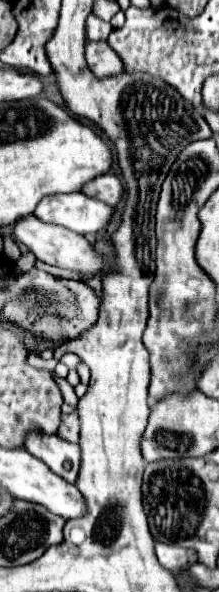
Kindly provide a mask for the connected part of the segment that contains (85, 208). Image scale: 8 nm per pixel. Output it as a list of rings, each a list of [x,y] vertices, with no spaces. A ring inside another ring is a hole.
[[[65,193],[43,197],[33,211],[43,223],[67,227],[69,231],[87,235],[103,229],[113,213],[113,207],[91,199],[83,193]]]

